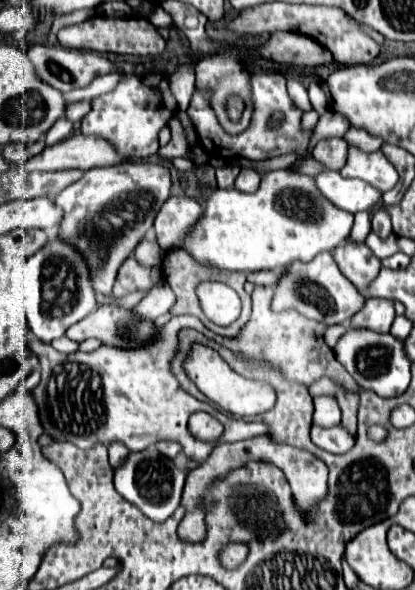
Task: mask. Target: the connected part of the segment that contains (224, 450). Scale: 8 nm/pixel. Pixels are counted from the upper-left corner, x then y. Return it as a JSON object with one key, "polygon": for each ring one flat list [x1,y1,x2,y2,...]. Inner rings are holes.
{"polygon":[[264,435,264,437,254,437,254,439,246,439,246,441,238,441,238,443,222,443,222,445,218,445,218,447,210,453,210,457,208,457,198,469,194,469,194,471,188,473,188,477,186,477,186,487,184,487,184,493,182,493,182,503,180,503,180,505,186,509,186,515,184,515,178,528,178,535,182,540,198,542,204,539,204,518,206,517,206,511,208,511,208,507,206,507,206,495,210,493,210,489,214,487,216,481,224,479,224,477,226,477,230,471,234,471,236,467,248,465,250,461,272,463,272,465,276,465,278,469,282,469,291,487,296,509,300,511,300,515,302,515,306,521,312,521,312,519,314,519,314,509,318,507,320,501,324,501,328,493,328,467,325,463,322,463,318,457,314,457,312,453,302,451,302,449,298,449,298,447,274,443,268,435]]}

